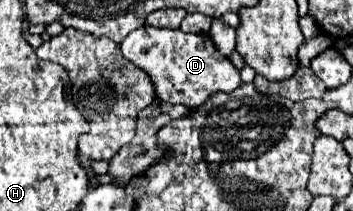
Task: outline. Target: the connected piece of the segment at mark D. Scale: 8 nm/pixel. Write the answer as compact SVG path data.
M140 27L132 31L122 41L122 55L132 61L136 67L144 69L150 75L154 93L164 103L180 103L188 109L198 109L218 91L230 93L242 85L238 69L224 57L212 43L210 37L198 33L184 33L180 29L158 29L158 27Z

